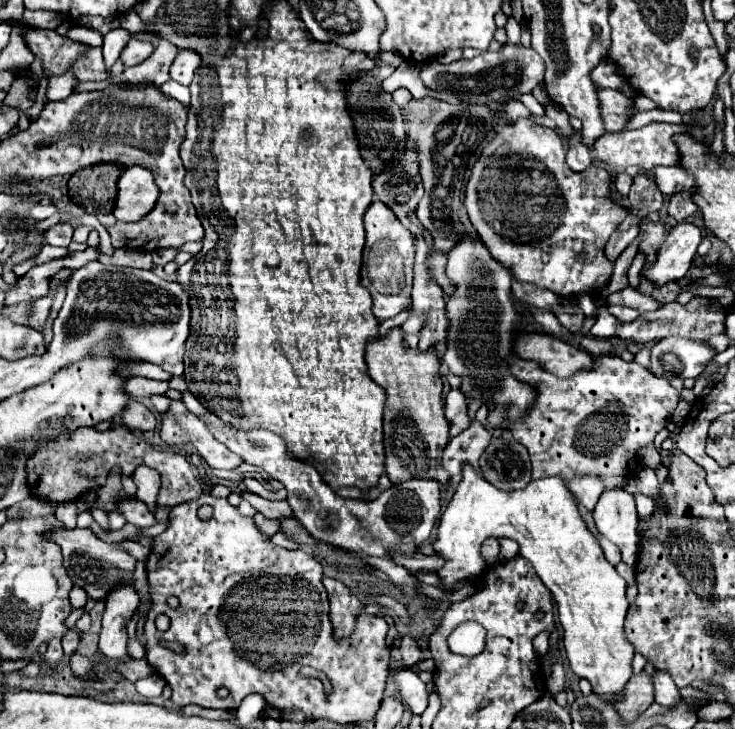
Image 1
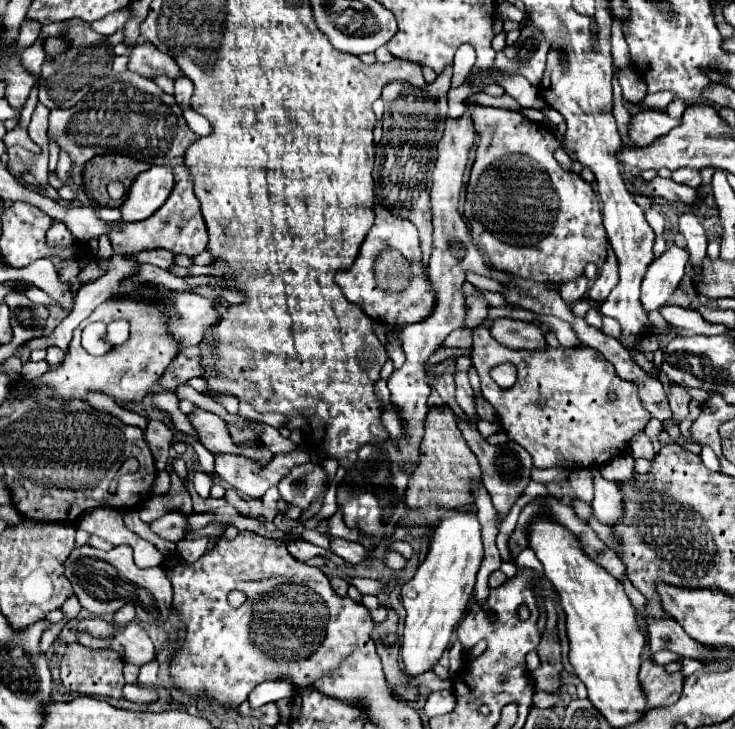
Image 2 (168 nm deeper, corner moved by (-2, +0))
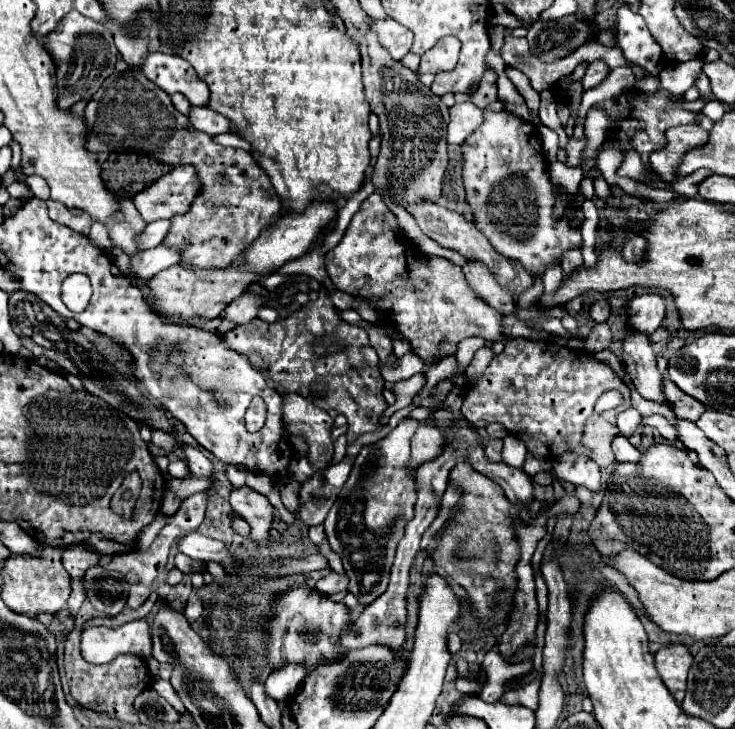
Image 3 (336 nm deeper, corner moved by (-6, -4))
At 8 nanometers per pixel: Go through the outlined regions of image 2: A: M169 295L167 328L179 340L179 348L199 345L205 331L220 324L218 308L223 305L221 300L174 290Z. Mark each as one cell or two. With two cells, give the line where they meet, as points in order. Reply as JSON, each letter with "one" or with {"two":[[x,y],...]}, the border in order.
{"A":"one"}

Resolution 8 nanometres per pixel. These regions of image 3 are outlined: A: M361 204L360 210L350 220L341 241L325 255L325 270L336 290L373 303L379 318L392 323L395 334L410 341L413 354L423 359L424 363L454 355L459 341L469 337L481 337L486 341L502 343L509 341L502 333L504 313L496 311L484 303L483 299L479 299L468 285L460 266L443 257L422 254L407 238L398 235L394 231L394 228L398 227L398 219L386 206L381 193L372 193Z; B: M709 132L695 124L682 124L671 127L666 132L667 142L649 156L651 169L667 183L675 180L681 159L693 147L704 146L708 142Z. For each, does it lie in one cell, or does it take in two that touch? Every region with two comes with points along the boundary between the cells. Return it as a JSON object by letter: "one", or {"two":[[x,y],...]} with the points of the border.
{"A":"one","B":"one"}

